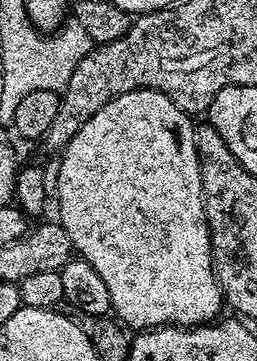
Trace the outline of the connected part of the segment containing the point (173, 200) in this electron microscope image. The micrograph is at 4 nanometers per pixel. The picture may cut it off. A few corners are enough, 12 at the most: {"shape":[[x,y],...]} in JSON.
{"shape":[[123,93],[60,156],[74,252],[133,329],[214,322],[195,123]]}

